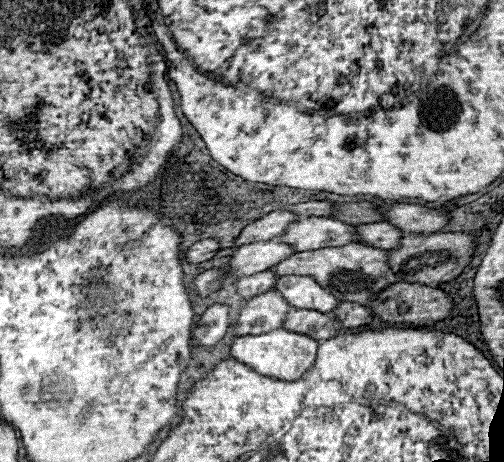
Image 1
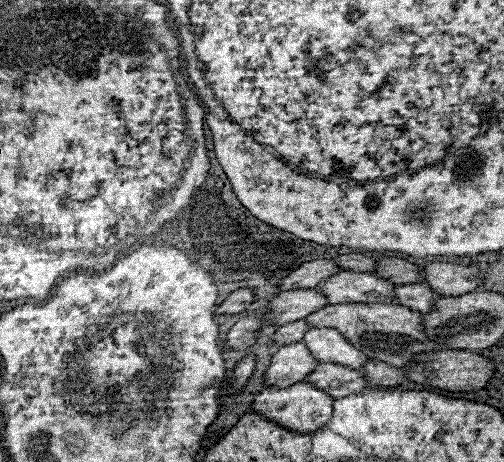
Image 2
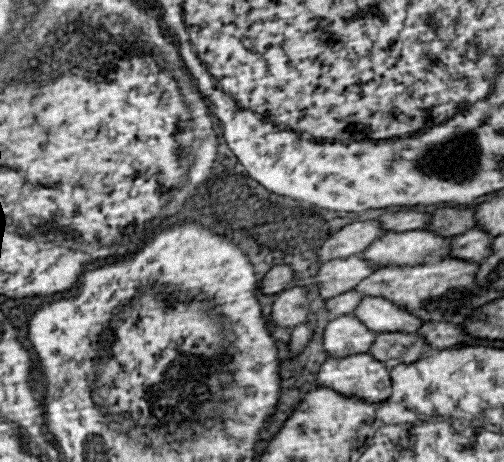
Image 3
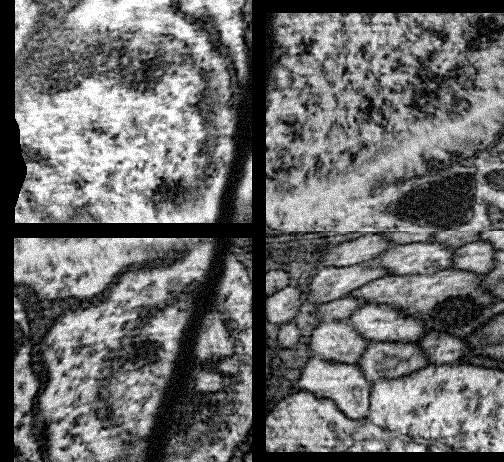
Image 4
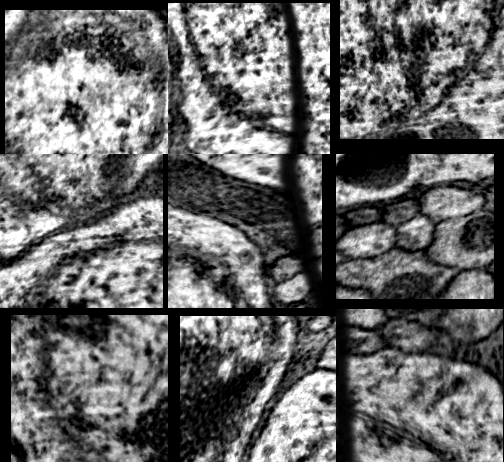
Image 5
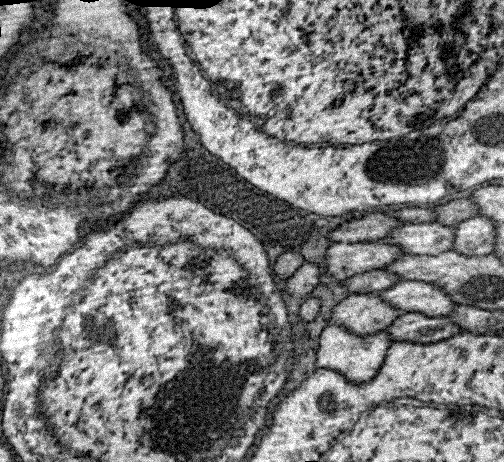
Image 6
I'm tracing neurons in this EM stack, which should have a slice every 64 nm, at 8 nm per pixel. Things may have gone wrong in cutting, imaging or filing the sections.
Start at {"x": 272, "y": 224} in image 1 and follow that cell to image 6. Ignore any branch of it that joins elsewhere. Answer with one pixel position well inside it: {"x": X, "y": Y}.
{"x": 370, "y": 228}

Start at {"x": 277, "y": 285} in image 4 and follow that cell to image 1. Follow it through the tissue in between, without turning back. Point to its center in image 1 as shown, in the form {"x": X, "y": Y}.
{"x": 201, "y": 252}

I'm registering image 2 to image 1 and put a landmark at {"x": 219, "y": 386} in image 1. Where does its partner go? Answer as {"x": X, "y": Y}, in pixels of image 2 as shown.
{"x": 232, "y": 443}

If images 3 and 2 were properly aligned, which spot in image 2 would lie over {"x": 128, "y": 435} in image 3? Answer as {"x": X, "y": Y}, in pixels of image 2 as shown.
{"x": 79, "y": 436}

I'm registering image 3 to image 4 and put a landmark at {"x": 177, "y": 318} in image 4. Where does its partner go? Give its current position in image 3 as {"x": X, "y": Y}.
{"x": 130, "y": 306}

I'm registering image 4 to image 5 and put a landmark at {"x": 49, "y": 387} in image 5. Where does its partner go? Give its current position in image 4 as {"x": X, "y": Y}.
{"x": 90, "y": 412}

